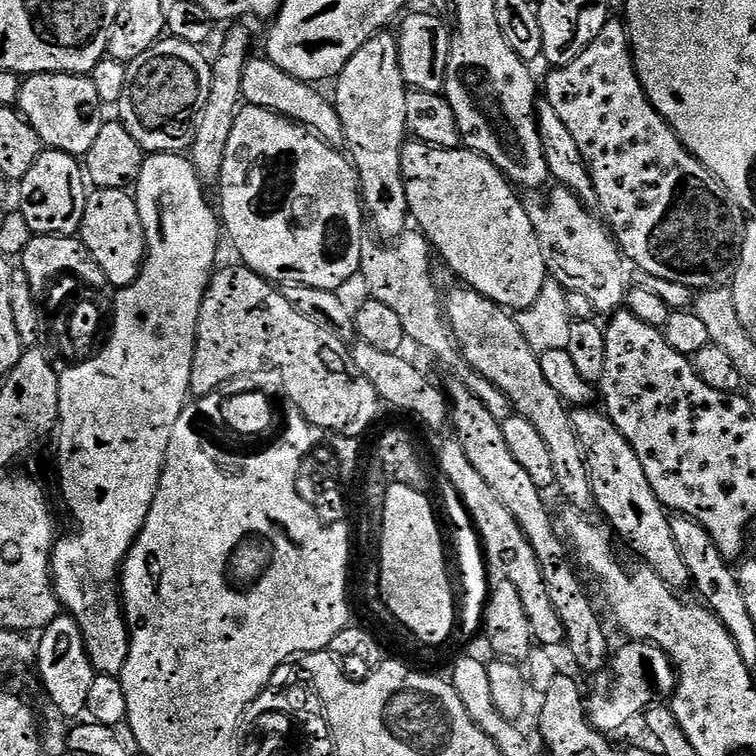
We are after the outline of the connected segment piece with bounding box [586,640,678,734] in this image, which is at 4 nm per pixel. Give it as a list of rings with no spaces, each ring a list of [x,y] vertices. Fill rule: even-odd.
[[[632,640],[624,642],[620,649],[615,649],[614,655],[610,660],[610,668],[612,664],[612,697],[608,701],[600,700],[597,704],[587,705],[586,712],[593,721],[600,720],[599,727],[605,733],[612,734],[615,728],[623,726],[627,720],[632,720],[641,715],[645,708],[653,701],[652,695],[655,692],[668,692],[667,694],[675,693],[678,673],[673,665],[673,662],[667,654],[662,651],[656,644],[650,644],[642,640]]]

